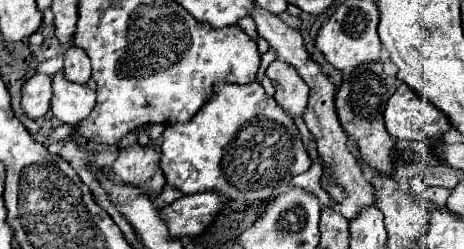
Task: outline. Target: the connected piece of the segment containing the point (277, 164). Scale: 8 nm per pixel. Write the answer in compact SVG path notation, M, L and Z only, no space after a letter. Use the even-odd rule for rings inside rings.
M257 81L247 85L215 83L211 99L191 121L165 127L161 153L167 183L185 195L221 191L229 199L241 197L247 203L279 195L281 189L291 187L295 175L311 167L293 117L273 97L267 97Z

